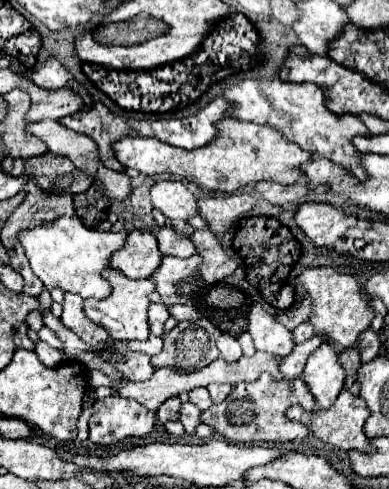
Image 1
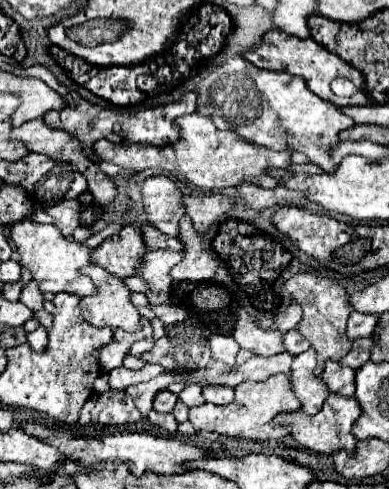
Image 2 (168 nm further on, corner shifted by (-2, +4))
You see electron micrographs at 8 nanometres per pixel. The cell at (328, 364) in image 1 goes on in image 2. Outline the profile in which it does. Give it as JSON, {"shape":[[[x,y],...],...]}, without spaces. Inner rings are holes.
{"shape":[[[310,347],[308,351],[296,355],[290,373],[294,391],[302,401],[302,411],[308,415],[318,413],[322,409],[322,403],[330,395],[330,391],[326,391],[326,385],[322,385],[322,379],[314,375],[314,367],[316,367],[316,355],[314,349]]]}

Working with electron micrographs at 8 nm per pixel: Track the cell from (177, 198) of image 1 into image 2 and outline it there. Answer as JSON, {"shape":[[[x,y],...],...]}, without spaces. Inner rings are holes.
{"shape":[[[164,175],[148,177],[142,185],[148,221],[170,237],[178,237],[178,221],[184,217],[186,207],[182,207],[182,197],[176,181]]]}

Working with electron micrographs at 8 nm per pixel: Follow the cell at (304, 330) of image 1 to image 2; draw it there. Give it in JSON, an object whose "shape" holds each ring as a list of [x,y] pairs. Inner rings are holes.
{"shape":[[[296,329],[284,333],[284,345],[286,345],[286,351],[292,355],[300,355],[310,347],[310,343],[306,343],[306,339],[302,339],[302,335],[298,335]]]}

